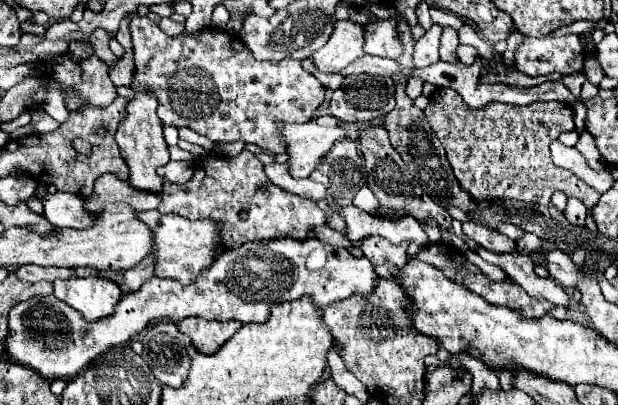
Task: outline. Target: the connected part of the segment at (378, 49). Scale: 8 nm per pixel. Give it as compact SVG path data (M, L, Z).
M396 16L388 20L374 18L374 22L364 24L364 52L382 56L382 58L398 58L404 52L402 38L398 36L398 20Z

